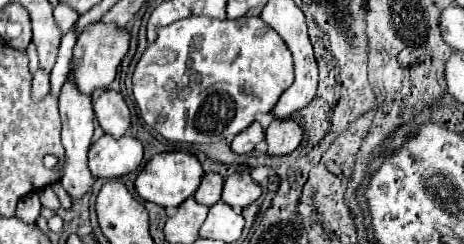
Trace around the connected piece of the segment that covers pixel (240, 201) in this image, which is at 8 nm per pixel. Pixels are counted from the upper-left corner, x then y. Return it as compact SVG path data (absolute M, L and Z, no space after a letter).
M249 172L231 174L223 186L223 202L227 202L237 212L247 208L255 200L259 200L261 194L263 194L263 188L253 182Z

